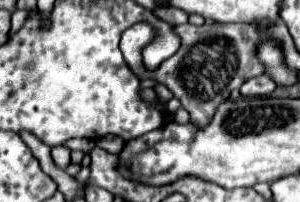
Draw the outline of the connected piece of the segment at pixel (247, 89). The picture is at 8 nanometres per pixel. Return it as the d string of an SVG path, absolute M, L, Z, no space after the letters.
M265 74L247 80L239 88L241 96L271 96L273 90L275 90L275 82L269 76L265 76Z

